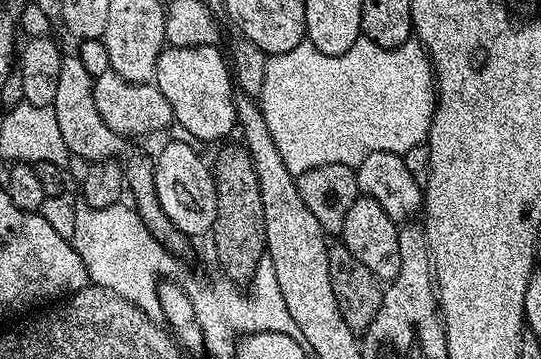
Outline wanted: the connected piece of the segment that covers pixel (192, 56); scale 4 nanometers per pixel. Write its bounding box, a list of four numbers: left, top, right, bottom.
[155,45,238,143]

